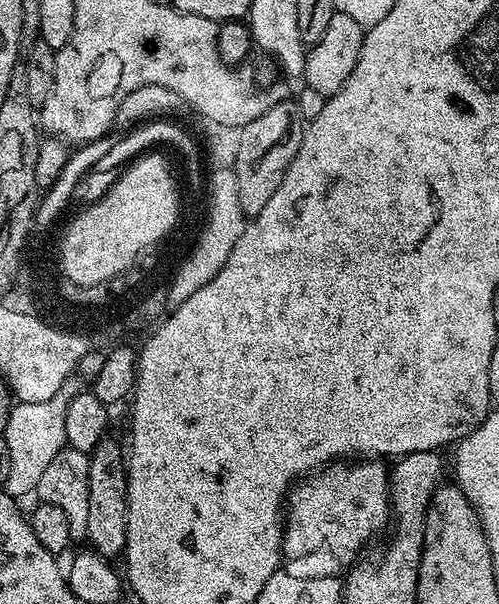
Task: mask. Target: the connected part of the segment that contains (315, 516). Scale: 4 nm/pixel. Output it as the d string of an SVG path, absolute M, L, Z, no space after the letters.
M357 459L352 463L330 463L312 475L298 480L287 494L287 508L283 513L283 536L281 552L286 558L297 561L312 553L330 553L333 557L356 558L361 548L390 524L389 474L377 459Z

